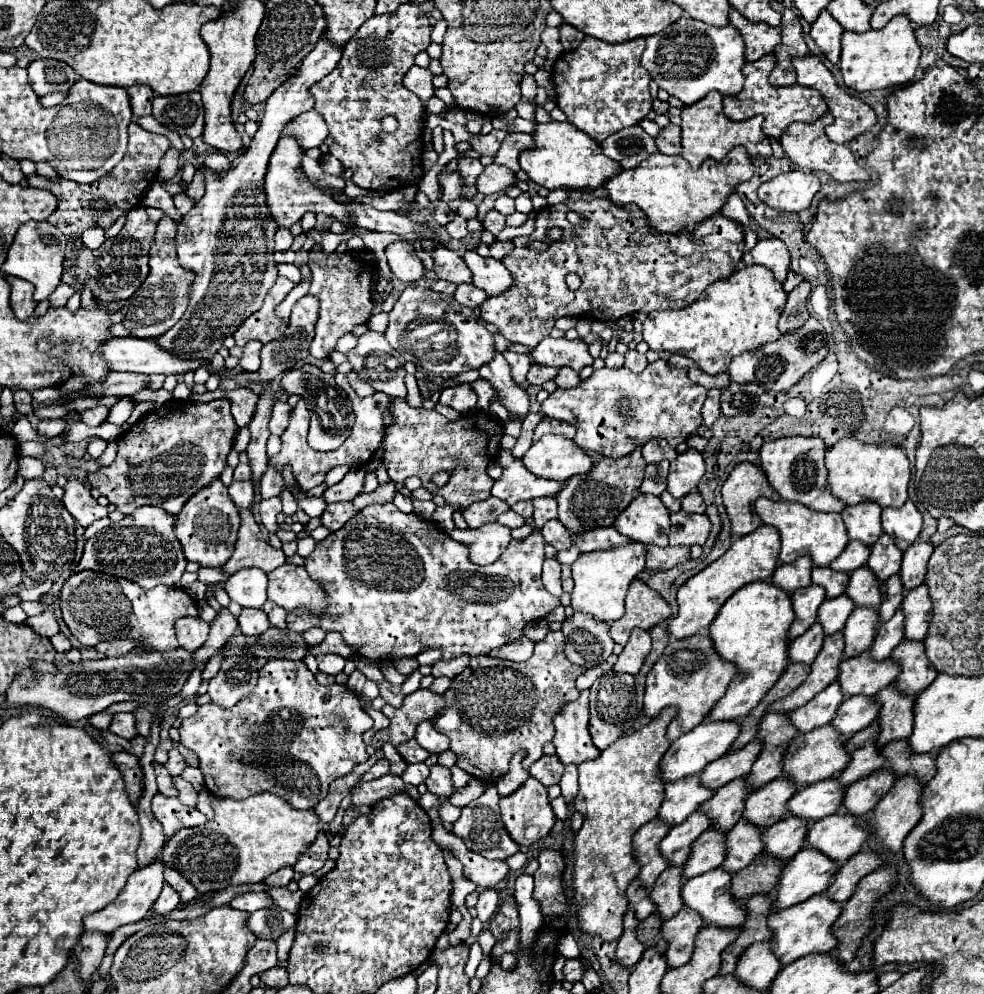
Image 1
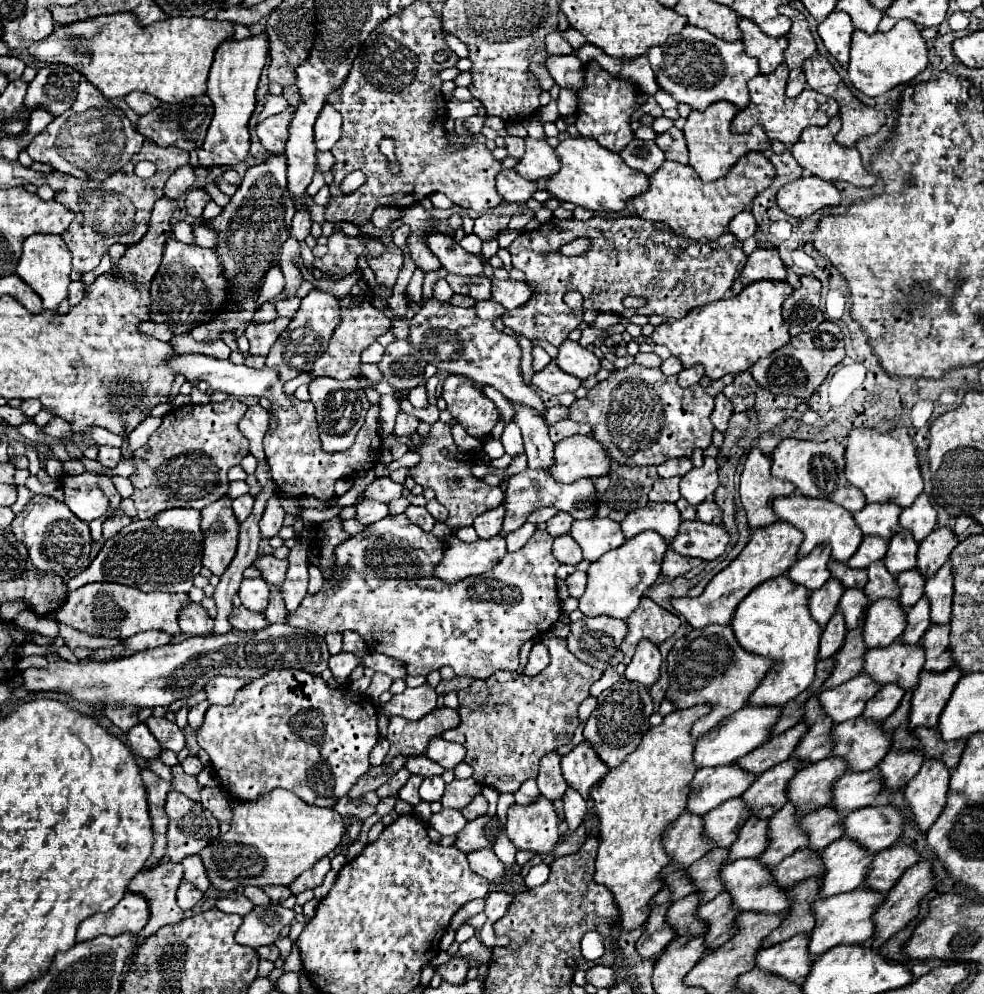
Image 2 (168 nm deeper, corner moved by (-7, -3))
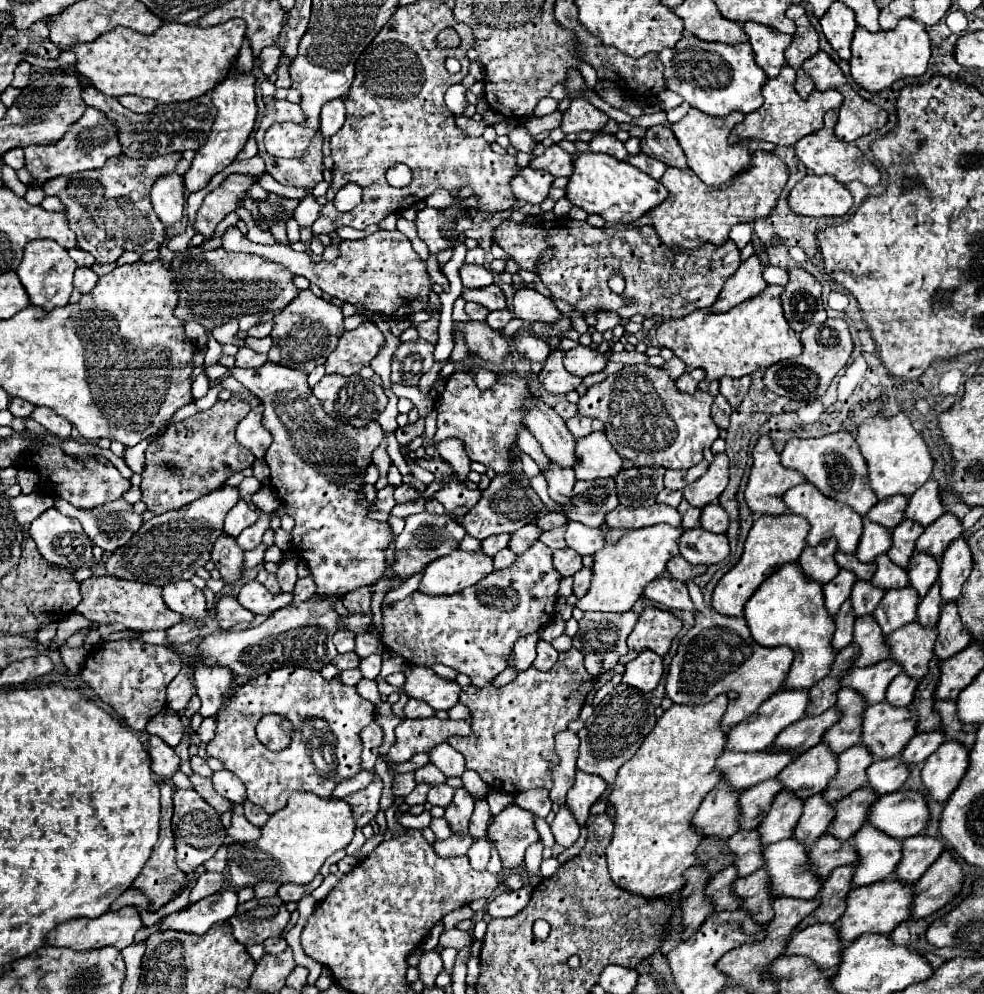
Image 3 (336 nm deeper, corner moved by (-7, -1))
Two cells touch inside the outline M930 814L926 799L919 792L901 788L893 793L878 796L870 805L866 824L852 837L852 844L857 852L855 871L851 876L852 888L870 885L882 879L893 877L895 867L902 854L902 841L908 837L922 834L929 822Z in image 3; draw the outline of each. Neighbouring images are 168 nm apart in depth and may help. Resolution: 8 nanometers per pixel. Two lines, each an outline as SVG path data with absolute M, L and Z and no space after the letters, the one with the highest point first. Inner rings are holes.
M905 786L878 796L868 809L866 824L902 842L908 837L922 834L929 819L924 796Z
M864 824L851 840L857 863L851 876L852 888L870 885L893 877L902 854L902 842L893 840L880 829Z

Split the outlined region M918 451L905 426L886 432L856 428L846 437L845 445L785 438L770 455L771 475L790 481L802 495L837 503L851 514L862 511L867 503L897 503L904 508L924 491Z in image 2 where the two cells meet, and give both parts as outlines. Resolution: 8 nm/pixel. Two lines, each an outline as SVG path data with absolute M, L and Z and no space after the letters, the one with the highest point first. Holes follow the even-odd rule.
M895 427L886 432L856 428L846 437L845 446L845 476L865 494L867 503L897 503L902 508L910 507L924 491L922 463L917 463L920 449L913 443L907 427Z
M785 438L770 455L771 475L777 479L790 481L802 495L831 501L844 507L851 514L858 513L867 506L867 500L865 494L851 485L845 476L845 451L846 446L836 441L815 442Z

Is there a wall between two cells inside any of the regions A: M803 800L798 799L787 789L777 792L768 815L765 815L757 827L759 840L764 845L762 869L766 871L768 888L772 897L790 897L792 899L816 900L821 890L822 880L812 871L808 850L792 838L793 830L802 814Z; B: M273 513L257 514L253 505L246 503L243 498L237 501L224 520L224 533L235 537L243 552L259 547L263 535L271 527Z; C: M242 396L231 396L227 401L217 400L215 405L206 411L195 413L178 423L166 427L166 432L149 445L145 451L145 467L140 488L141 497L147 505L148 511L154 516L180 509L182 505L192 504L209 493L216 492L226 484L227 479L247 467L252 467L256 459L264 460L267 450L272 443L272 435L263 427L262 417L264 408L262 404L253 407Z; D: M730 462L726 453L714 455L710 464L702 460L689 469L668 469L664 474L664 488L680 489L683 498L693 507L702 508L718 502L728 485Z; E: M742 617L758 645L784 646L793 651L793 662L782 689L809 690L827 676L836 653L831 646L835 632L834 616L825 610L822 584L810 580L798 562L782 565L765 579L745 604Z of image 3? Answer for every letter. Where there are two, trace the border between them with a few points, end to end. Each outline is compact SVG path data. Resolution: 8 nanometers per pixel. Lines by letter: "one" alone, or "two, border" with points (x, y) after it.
A: two, border (791, 838), (781, 839), (764, 847)
B: two, border (258, 514), (256, 519), (235, 537)
C: two, border (251, 408), (237, 423), (235, 438), (256, 458)
D: two, border (709, 464), (695, 480), (687, 484), (682, 490)
E: one

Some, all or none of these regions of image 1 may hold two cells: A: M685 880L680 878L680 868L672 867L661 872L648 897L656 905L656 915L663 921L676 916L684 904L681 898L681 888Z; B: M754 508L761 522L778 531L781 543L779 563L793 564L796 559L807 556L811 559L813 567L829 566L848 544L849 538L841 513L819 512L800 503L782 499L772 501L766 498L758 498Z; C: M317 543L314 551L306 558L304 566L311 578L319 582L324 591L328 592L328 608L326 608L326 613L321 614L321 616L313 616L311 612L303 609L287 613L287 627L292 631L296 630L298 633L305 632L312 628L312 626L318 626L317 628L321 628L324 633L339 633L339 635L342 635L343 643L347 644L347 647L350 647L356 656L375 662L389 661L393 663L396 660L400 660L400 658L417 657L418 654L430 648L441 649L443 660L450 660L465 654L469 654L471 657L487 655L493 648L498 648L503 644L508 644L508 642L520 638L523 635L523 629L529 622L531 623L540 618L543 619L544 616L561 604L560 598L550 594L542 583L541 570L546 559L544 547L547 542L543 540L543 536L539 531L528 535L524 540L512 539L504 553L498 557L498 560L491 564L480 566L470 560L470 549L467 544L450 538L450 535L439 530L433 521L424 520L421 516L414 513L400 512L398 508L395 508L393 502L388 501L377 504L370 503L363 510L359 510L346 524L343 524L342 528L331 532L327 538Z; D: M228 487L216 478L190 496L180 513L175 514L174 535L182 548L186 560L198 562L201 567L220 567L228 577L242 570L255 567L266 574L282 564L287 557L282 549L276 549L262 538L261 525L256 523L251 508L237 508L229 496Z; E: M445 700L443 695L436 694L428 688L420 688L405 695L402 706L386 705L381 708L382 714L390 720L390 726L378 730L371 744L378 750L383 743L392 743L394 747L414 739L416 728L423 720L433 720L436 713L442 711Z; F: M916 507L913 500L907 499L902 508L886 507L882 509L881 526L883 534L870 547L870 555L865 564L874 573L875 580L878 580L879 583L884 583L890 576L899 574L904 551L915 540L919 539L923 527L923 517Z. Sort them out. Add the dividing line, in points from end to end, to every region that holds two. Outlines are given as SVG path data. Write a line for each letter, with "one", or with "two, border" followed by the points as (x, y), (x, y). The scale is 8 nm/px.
A: one
B: one
C: one
D: two, border (240, 509), (238, 511), (240, 523), (233, 551), (225, 562), (218, 566)
E: one
F: two, border (883, 534), (885, 533), (903, 552)

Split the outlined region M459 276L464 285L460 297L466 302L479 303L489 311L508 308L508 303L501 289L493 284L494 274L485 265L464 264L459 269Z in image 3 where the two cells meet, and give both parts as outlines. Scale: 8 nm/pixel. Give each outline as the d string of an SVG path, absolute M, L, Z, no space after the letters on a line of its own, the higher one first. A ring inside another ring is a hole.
M464 264L459 269L459 276L464 288L479 289L488 288L494 282L494 274L492 270L487 269L485 265Z
M495 284L488 285L488 288L463 288L460 297L465 299L466 302L479 303L479 305L487 307L490 312L508 308L504 294Z

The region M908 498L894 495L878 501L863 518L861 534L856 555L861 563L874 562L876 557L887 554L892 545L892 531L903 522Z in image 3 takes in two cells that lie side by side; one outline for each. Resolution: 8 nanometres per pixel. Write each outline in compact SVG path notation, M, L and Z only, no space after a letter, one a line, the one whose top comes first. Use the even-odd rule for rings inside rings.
M894 495L894 497L878 501L864 518L892 532L899 523L903 522L907 504L908 498L905 498L904 495Z
M863 518L863 533L861 534L856 555L861 563L874 562L876 557L887 554L892 545L892 532L884 529L878 523Z

